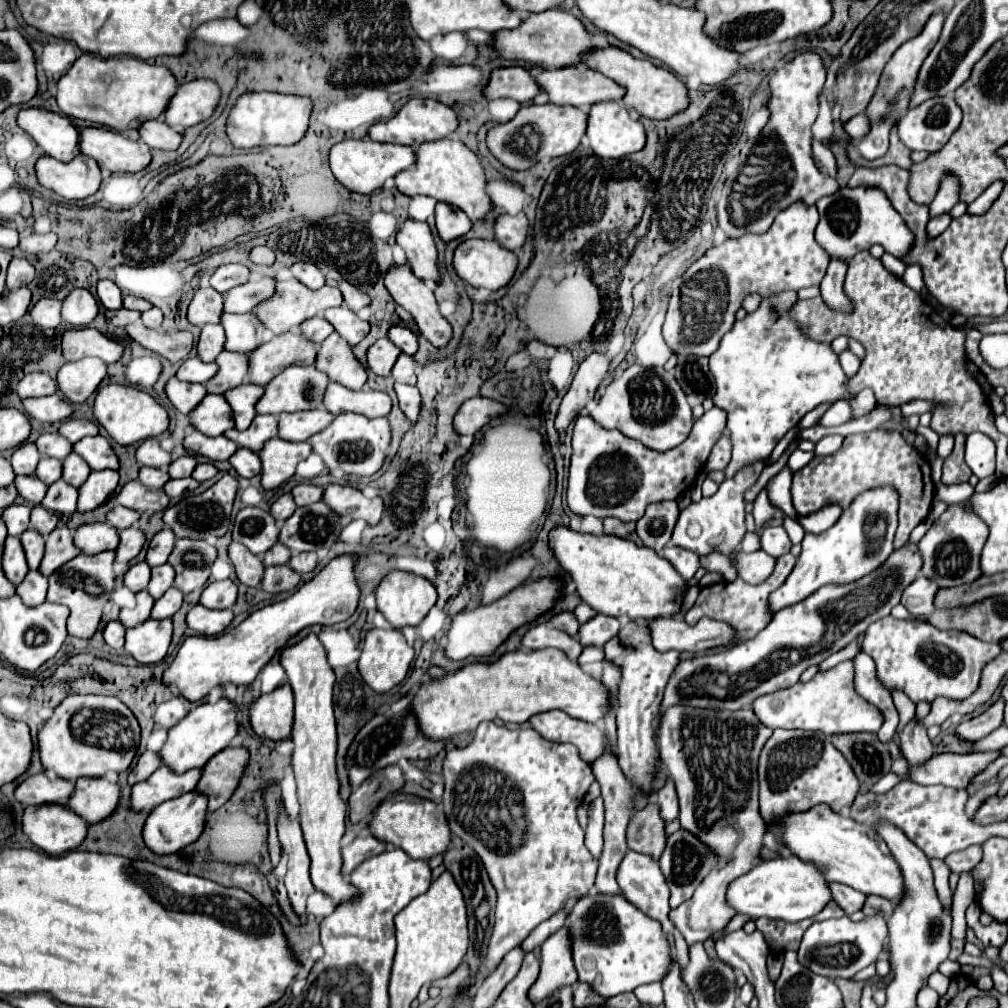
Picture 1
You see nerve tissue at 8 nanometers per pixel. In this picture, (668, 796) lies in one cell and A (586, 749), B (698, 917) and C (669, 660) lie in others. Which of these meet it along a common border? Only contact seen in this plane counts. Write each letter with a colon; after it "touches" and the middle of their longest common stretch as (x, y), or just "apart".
A: apart
B: touches (676, 792)
C: touches (662, 786)

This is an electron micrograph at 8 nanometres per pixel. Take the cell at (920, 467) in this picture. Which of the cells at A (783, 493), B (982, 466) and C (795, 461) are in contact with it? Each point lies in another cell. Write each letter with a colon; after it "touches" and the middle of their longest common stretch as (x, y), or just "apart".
A: touches (790, 495)
B: apart
C: touches (804, 466)

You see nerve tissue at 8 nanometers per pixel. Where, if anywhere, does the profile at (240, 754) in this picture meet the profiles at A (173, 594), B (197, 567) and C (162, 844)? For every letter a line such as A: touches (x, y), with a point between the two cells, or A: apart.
A: apart
B: apart
C: touches (206, 798)

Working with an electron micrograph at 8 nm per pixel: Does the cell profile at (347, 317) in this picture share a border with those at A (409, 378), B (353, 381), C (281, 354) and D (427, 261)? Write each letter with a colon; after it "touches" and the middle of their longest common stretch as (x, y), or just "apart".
A: apart
B: touches (344, 339)
C: apart
D: apart

